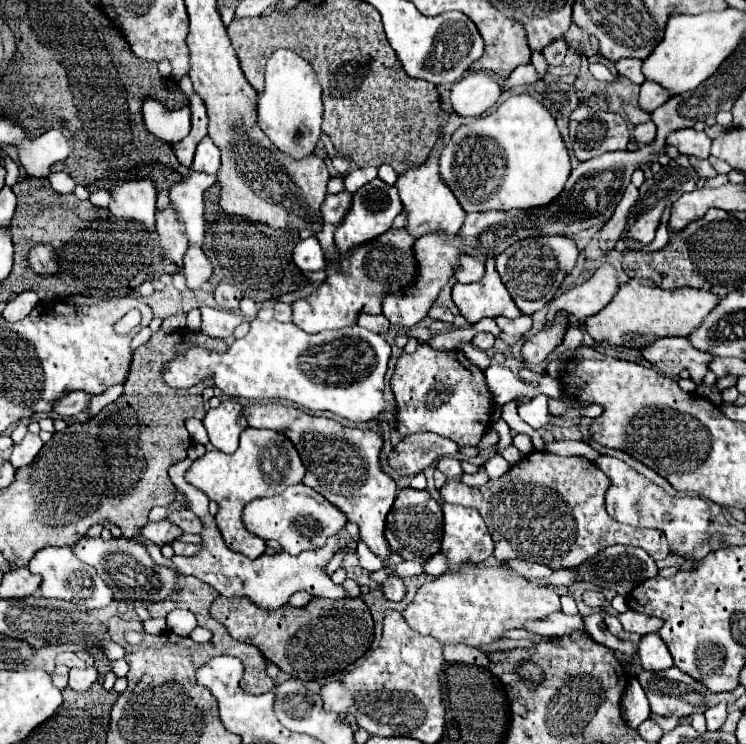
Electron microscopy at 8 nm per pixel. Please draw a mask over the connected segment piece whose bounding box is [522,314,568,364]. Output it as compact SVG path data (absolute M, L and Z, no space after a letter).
M558 314L552 326L548 326L548 328L536 332L534 336L530 336L522 346L524 362L542 364L546 360L546 356L562 342L562 338L566 334L566 326L568 326L566 316Z

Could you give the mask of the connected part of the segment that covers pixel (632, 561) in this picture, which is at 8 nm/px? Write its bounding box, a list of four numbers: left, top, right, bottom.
[574,546,658,596]

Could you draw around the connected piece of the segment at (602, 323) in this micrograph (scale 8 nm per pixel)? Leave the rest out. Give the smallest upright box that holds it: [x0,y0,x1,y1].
[584,278,718,350]

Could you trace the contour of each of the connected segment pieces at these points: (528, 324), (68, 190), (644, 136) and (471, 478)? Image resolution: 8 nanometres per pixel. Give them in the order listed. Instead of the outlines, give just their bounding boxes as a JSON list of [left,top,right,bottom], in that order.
[[494,316,532,336],[48,171,76,194],[634,122,656,144],[462,466,488,486]]

